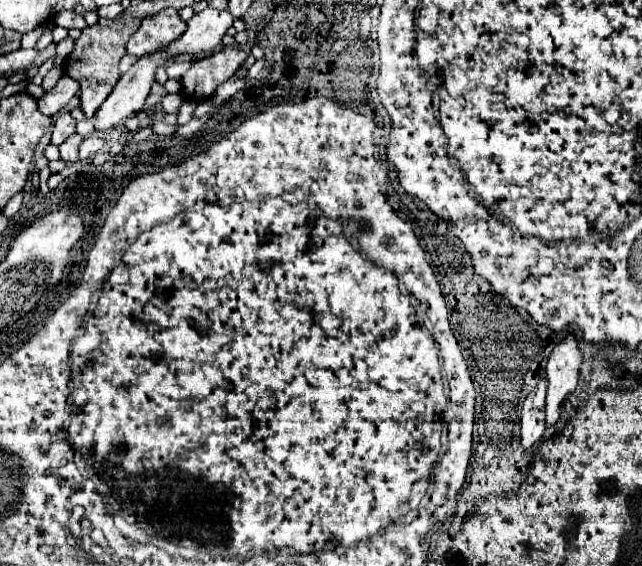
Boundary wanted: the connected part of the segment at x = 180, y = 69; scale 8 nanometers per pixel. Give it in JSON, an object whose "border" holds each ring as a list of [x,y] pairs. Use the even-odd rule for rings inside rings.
{"border":[[[182,61],[182,63],[170,63],[166,73],[169,78],[178,78],[182,77],[186,71],[190,68],[191,63],[188,61]]]}

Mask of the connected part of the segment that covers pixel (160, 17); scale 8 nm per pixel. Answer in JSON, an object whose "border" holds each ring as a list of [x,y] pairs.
{"border":[[[164,9],[142,21],[138,31],[128,41],[128,53],[142,57],[154,49],[166,47],[170,41],[186,31],[186,23],[178,17],[176,9]]]}

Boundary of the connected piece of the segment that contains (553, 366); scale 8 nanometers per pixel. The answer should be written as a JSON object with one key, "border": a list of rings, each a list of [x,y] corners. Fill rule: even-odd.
{"border":[[[568,335],[554,347],[546,365],[546,427],[558,423],[564,399],[576,389],[580,363],[582,355],[574,335]]]}

